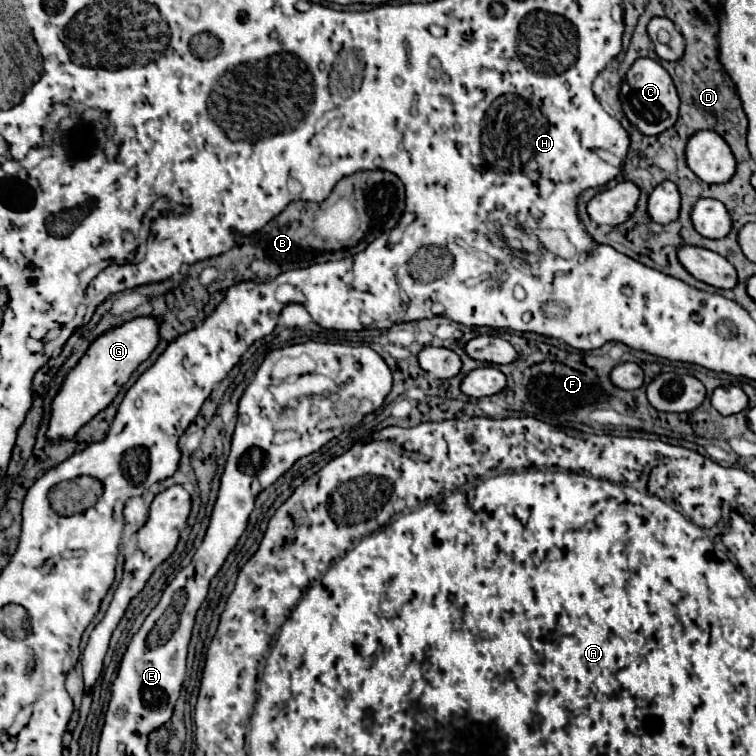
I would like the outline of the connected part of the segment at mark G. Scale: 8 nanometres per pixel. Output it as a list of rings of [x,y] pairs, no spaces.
[[[154,316],[132,318],[100,334],[88,346],[78,364],[66,374],[58,394],[54,396],[46,438],[50,442],[72,440],[86,422],[90,422],[98,412],[102,412],[114,400],[120,388],[130,380],[132,372],[154,352],[158,342],[160,342],[160,318]]]

